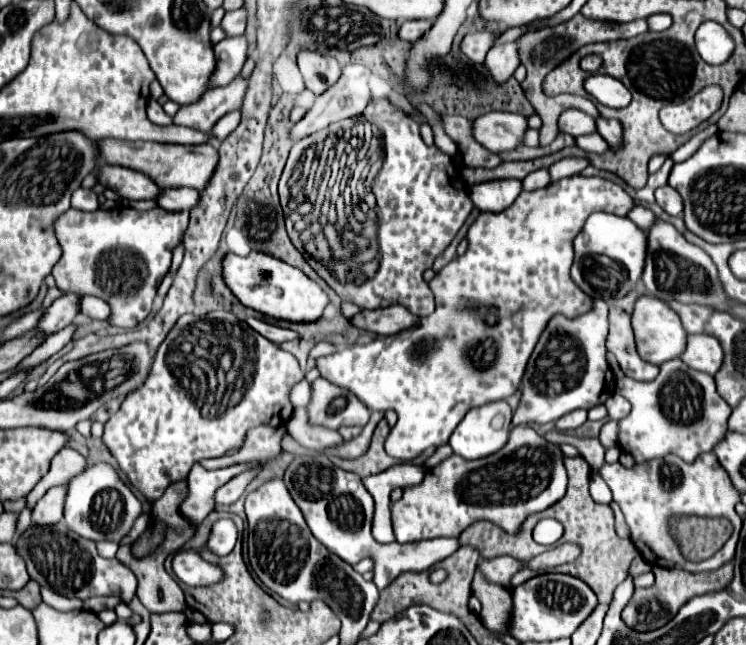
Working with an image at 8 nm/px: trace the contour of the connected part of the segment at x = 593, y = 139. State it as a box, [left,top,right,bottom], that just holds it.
[576,133,610,155]

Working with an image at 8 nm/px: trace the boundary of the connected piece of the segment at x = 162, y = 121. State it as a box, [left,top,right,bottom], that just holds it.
[146,101,172,125]

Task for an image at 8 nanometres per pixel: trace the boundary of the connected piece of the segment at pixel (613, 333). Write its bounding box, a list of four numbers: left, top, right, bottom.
[606,305,658,381]

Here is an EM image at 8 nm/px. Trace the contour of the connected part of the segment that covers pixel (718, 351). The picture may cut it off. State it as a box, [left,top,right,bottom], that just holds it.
[680,335,724,375]

